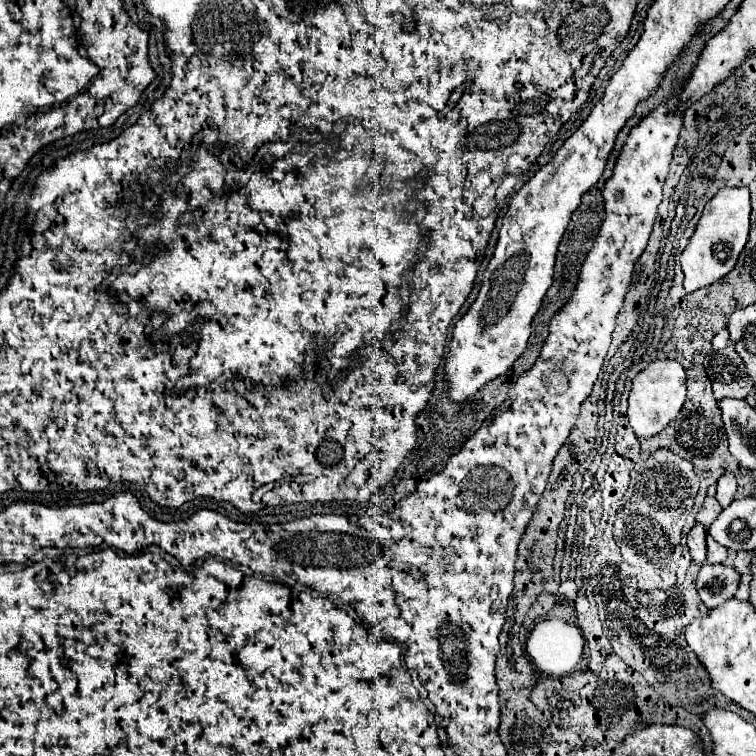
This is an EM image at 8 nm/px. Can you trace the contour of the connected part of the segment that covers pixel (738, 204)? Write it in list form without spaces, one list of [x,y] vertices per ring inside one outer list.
[[[748,188],[718,190],[716,196],[706,204],[702,218],[698,220],[698,226],[694,230],[694,236],[690,238],[688,246],[684,248],[680,256],[682,272],[684,272],[684,290],[694,292],[726,276],[734,268],[740,252],[744,250],[748,242],[748,230],[750,230],[750,192]]]

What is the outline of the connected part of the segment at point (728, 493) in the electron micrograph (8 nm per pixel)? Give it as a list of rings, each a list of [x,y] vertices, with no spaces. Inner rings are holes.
[[[726,472],[724,476],[718,478],[718,490],[716,490],[716,500],[720,502],[722,508],[726,508],[736,494],[736,476],[732,472]]]

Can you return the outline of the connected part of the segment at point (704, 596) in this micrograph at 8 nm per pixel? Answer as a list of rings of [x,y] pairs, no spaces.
[[[704,564],[696,580],[696,590],[700,594],[700,600],[712,610],[734,598],[738,582],[740,574],[734,568],[724,564]]]

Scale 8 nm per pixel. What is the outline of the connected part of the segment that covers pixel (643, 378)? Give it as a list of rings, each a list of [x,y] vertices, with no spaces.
[[[654,360],[636,374],[632,380],[632,390],[628,396],[628,420],[636,436],[654,436],[662,432],[680,412],[686,400],[686,372],[676,360]]]

